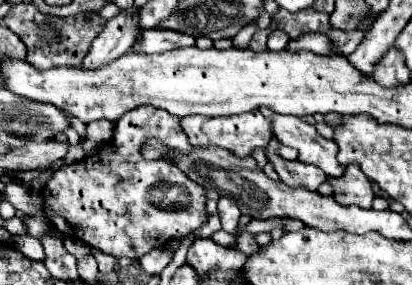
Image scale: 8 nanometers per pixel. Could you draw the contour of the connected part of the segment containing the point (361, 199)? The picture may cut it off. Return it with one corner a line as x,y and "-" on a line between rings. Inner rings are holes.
359,165
346,166
345,175
341,179
329,179
329,183
335,189
333,197
341,205
359,205
361,209
371,209
375,195
373,195
369,179
363,177
363,171

